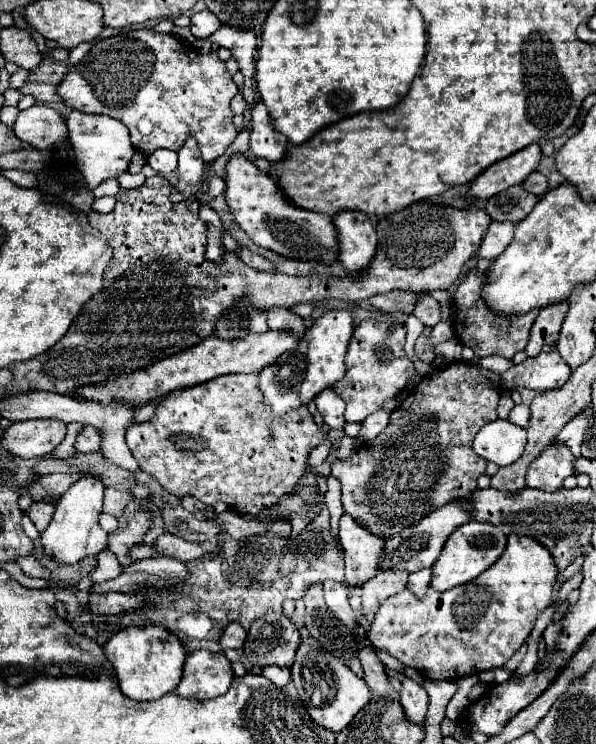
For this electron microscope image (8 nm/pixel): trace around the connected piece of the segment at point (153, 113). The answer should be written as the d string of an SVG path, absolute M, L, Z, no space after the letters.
M132 30L94 42L90 54L76 68L68 70L58 86L58 94L66 104L80 112L96 112L118 118L130 130L132 146L142 154L150 154L158 148L178 150L186 136L192 134L198 140L202 158L206 162L214 162L238 134L230 112L230 100L238 94L238 88L232 74L226 70L226 62L214 52L200 54L192 44L178 40L172 34Z

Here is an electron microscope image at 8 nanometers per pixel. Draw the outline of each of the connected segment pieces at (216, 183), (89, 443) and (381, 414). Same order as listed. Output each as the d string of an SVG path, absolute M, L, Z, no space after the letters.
M204 163L204 174L208 176L209 180L208 194L211 196L217 196L224 192L225 182L220 177L212 174L210 168L210 163Z
M84 426L76 438L76 452L96 452L100 446L100 434L94 426Z
M378 410L378 412L374 412L372 416L368 416L368 418L362 422L360 436L362 436L364 440L376 438L376 436L384 430L384 426L388 424L388 416L390 416L390 412L386 412L386 410Z

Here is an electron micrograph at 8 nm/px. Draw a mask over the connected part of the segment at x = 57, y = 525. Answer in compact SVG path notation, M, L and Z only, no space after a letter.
M84 474L78 482L74 482L56 502L56 514L50 526L42 532L40 542L44 552L58 562L74 564L86 556L96 556L108 546L108 534L98 526L98 516L102 512L104 500L104 480L96 474Z

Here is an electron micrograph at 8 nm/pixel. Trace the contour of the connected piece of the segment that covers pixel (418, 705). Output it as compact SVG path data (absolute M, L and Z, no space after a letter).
M406 678L402 682L400 690L400 704L404 708L404 716L412 724L424 724L426 708L428 708L428 694L422 686L418 686L414 680Z

